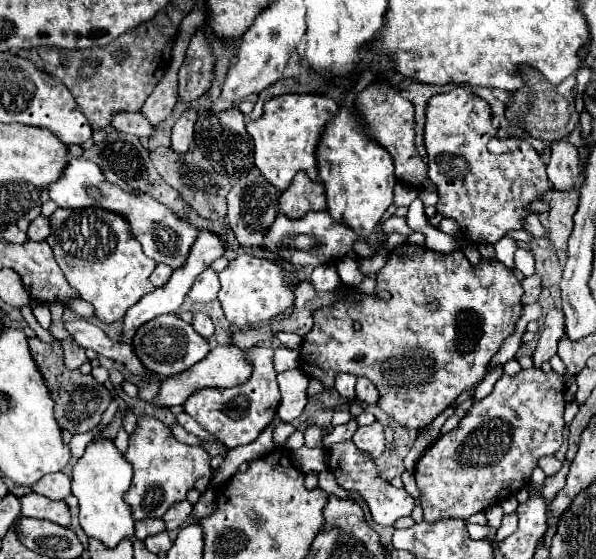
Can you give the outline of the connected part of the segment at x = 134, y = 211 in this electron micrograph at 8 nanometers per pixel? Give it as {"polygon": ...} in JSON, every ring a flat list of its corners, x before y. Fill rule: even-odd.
{"polygon":[[71,159,63,177,49,185,49,195,59,207,69,207,69,209,101,207,105,211,113,211,117,215,123,215,123,219,131,227,133,237,139,239,145,255,157,263,167,263,173,269,177,269,185,263,189,249,199,235,199,231,191,223,173,215,165,205,155,201,151,195,139,193,139,191,127,193,121,187,109,183,103,177,101,169,93,161,87,161,87,159]]}

